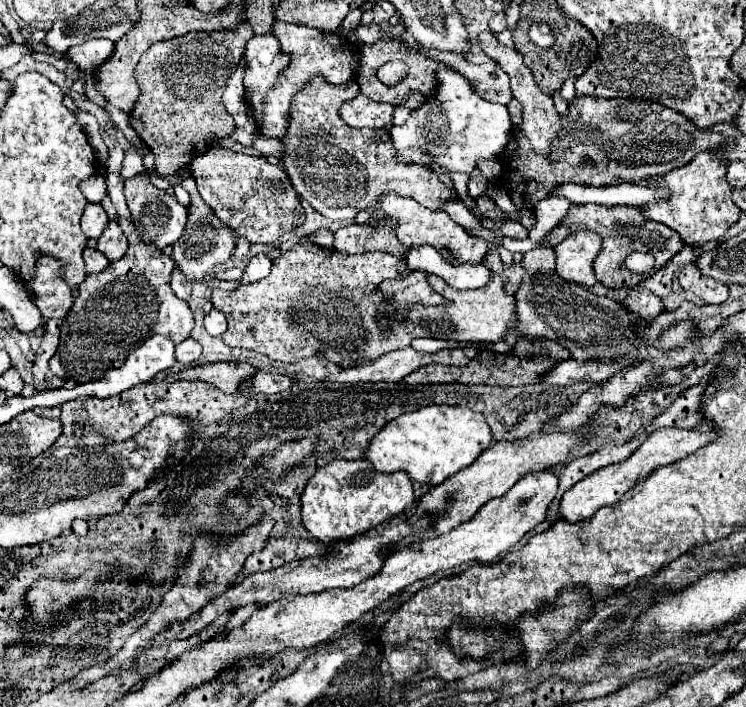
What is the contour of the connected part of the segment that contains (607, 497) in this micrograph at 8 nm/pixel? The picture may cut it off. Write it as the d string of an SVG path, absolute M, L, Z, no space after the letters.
M679 428L655 430L625 462L605 466L605 468L589 474L587 478L583 478L581 482L577 482L573 488L569 488L561 500L561 518L569 520L569 522L579 522L579 520L591 518L601 506L617 504L627 490L631 490L637 482L647 478L653 470L667 466L667 464L673 464L673 462L685 458L687 454L699 450L701 446L707 446L709 442L713 442L717 438L719 438L719 434L713 428L707 428L707 430L699 430L699 428L693 428L693 430L679 430Z

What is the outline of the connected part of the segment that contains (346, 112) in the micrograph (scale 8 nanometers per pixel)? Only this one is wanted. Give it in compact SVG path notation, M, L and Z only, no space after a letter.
M359 94L359 98L343 104L341 118L353 128L385 128L393 124L393 108Z

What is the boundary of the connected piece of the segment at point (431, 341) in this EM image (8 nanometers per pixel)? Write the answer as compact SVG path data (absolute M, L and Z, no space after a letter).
M415 338L411 342L411 346L417 352L439 352L439 350L443 350L443 342L435 340L435 338Z

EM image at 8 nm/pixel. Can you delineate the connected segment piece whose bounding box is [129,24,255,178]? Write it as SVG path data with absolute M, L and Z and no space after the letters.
M249 24L239 26L235 34L191 32L167 42L157 42L143 54L135 68L141 96L129 114L129 122L155 154L155 170L159 176L171 176L205 154L213 146L213 140L233 134L235 122L221 104L221 92L225 90L227 78L237 70L245 44L253 36L255 32Z

